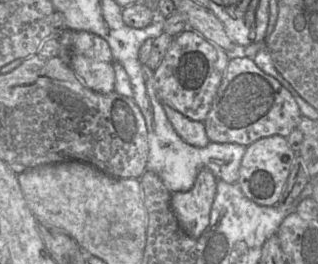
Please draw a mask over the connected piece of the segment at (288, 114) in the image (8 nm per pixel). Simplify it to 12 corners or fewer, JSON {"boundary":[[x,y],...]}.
{"boundary":[[232,53],[203,121],[208,139],[287,136],[301,111],[253,58]]}

